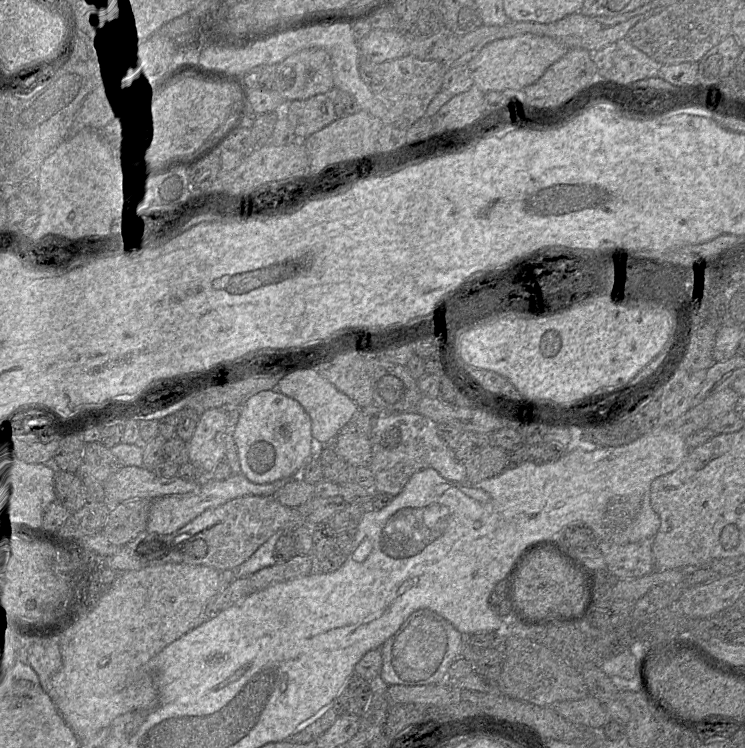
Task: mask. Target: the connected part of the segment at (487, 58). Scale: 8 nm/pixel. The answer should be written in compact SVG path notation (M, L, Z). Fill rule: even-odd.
M531 33L494 40L468 62L474 86L482 92L506 89L523 90L536 82L569 48L548 36Z

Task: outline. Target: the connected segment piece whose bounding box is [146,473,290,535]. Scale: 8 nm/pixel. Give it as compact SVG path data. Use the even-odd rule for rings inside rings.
M242 473L232 474L227 479L220 481L202 479L200 486L193 492L152 500L146 531L159 535L172 534L210 508L218 507L230 500L247 495L272 496L289 480L290 478L285 478L272 483L257 484L247 479Z

